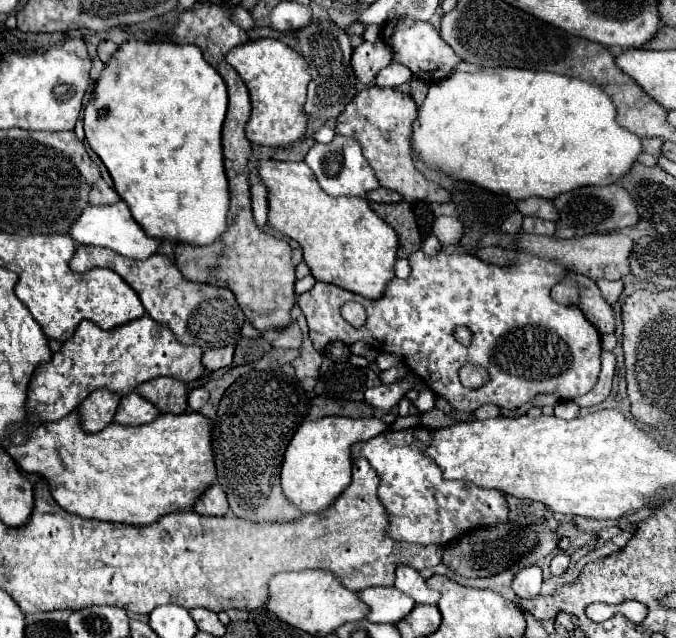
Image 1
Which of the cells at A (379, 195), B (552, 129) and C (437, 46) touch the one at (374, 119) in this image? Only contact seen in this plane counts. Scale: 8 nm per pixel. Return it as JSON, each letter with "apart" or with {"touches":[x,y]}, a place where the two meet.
{"A":{"touches":[392,190]},"B":{"touches":[412,131]},"C":"apart"}

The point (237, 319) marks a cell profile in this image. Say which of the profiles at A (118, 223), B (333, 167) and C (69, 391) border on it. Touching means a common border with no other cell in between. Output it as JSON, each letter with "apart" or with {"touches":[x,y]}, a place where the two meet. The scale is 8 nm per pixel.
{"A":{"touches":[115,251]},"B":"apart","C":{"touches":[173,333]}}

